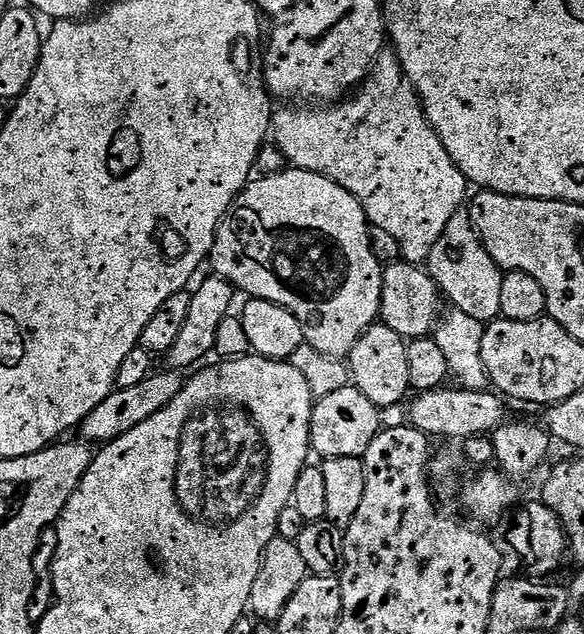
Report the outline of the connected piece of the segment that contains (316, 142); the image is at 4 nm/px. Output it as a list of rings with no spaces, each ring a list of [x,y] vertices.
[[[382,50],[373,63],[371,74],[352,97],[332,105],[285,105],[274,110],[271,124],[272,142],[281,150],[286,164],[298,171],[319,173],[335,185],[347,189],[363,209],[372,226],[391,233],[401,246],[401,259],[414,265],[428,260],[435,241],[447,229],[447,221],[462,210],[466,202],[467,181],[451,161],[451,153],[443,149],[443,141],[435,133],[421,106],[421,96],[414,91],[397,60],[397,52]]]

